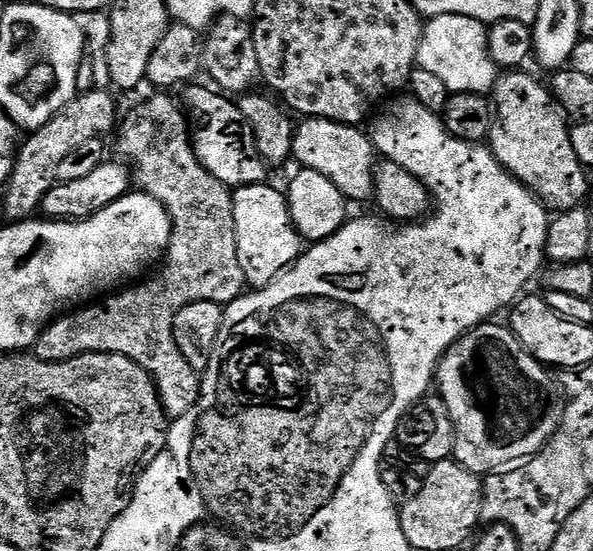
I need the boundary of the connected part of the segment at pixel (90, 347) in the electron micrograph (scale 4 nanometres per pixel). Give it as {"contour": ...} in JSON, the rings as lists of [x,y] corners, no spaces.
{"contour":[[[156,92],[153,98],[138,103],[125,118],[123,115],[114,134],[117,154],[115,157],[125,167],[130,168],[130,178],[135,189],[141,194],[156,198],[162,208],[166,208],[172,221],[172,235],[159,263],[160,271],[145,286],[129,285],[132,286],[129,290],[121,289],[119,292],[109,293],[103,300],[96,300],[100,302],[93,301],[88,304],[93,306],[88,306],[85,310],[76,310],[65,318],[57,317],[47,323],[36,338],[34,353],[44,362],[61,362],[77,358],[80,354],[124,354],[152,378],[160,398],[160,405],[164,407],[165,418],[175,420],[186,416],[186,412],[190,412],[190,408],[198,400],[201,375],[182,360],[182,352],[178,352],[174,344],[172,339],[174,316],[178,316],[178,312],[182,312],[186,304],[233,302],[245,293],[246,283],[242,268],[238,264],[232,190],[222,185],[214,176],[210,176],[206,168],[202,168],[192,147],[192,135],[181,103],[177,99],[175,102],[174,99],[167,98],[164,94],[167,93]]]}

